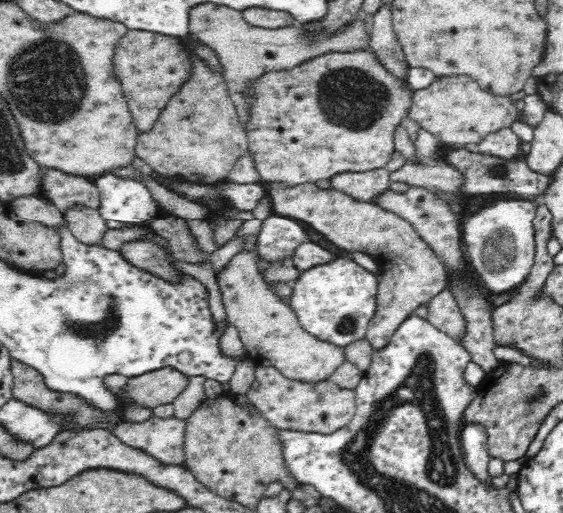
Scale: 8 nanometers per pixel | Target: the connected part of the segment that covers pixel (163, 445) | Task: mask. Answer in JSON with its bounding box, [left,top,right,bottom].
[114,417,186,465]

